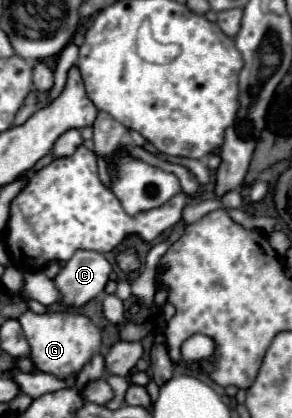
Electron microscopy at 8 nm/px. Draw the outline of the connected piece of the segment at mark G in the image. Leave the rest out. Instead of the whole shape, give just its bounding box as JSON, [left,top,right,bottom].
[18,310,102,378]

